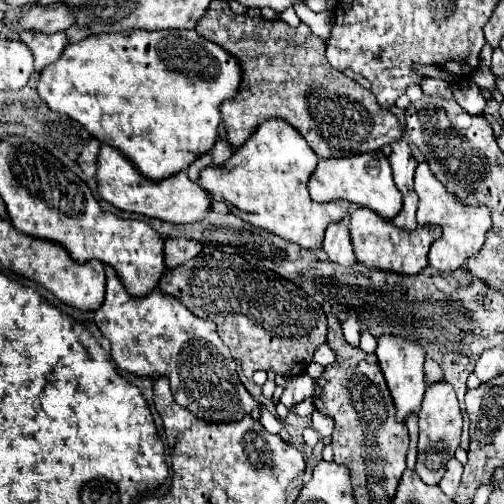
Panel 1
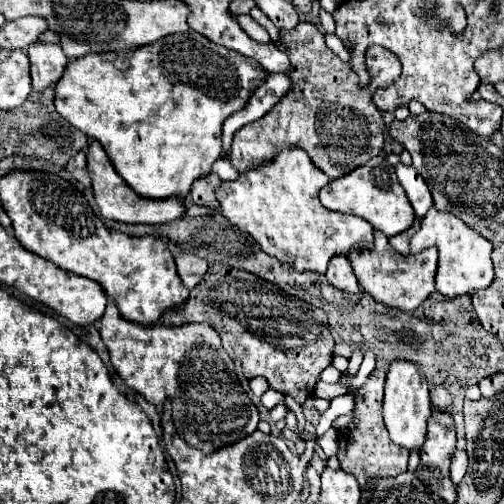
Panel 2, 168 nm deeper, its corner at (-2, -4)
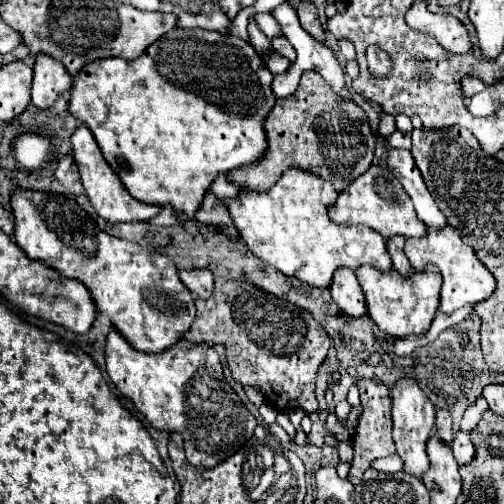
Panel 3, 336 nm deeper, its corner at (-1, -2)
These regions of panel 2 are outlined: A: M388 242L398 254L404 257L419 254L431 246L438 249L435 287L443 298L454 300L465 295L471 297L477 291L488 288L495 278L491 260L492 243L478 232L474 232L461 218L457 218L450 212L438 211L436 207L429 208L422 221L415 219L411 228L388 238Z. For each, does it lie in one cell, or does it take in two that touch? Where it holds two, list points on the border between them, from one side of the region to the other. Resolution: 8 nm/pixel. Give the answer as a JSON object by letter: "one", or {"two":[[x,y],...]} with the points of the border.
{"A":{"two":[[420,221],[417,229],[409,239],[409,254]]}}

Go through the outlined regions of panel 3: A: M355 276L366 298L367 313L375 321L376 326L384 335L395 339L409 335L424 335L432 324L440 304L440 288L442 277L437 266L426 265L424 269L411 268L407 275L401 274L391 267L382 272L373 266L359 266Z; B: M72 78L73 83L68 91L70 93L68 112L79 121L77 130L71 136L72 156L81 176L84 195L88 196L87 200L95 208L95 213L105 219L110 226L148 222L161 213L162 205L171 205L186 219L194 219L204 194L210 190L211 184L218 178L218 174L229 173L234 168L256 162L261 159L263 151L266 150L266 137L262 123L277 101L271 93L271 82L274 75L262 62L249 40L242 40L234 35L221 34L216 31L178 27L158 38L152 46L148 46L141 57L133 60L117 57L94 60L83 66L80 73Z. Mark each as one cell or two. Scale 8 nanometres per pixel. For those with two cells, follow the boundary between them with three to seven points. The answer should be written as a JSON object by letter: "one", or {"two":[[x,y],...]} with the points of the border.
{"A":"one","B":{"two":[[79,123],[81,122],[92,134],[104,159],[124,187],[137,199],[161,206]]}}

